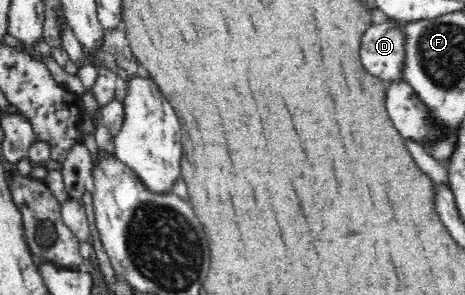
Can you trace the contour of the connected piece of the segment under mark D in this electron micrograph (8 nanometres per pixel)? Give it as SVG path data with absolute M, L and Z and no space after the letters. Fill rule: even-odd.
M387 19L383 24L371 26L361 42L361 60L365 68L387 82L403 81L407 35L403 22Z

